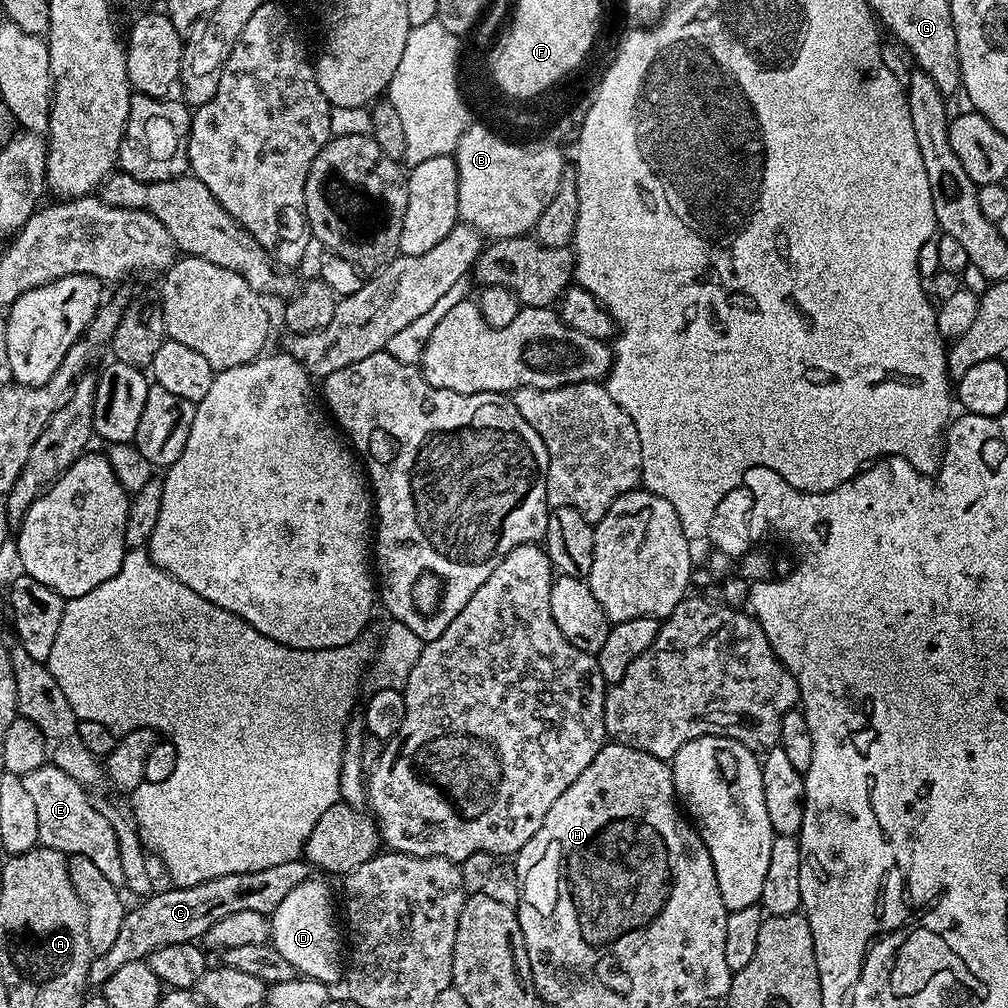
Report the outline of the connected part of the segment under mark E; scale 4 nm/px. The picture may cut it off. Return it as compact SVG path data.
M45 762L22 777L27 793L38 814L39 843L68 856L85 856L117 886L124 884L122 863L118 852L118 838L106 819L90 806L88 792L70 774L62 774L51 762Z

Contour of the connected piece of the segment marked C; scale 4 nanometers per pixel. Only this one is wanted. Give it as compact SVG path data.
M291 860L278 862L278 866L270 866L257 872L242 874L226 874L218 878L204 880L189 888L168 886L165 892L153 891L147 898L125 911L122 927L118 930L118 938L110 946L110 950L97 952L90 962L88 983L102 986L111 975L118 974L126 962L144 960L154 950L162 950L162 946L174 946L199 941L208 933L214 922L222 922L222 918L230 918L230 914L238 914L242 910L254 910L254 914L271 917L274 910L282 903L282 898L290 894L302 882L313 879L314 869L307 860Z

